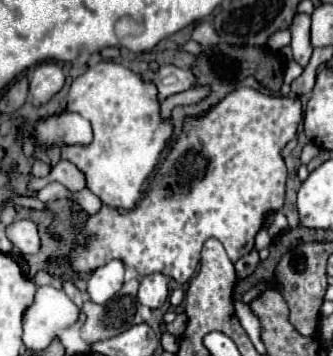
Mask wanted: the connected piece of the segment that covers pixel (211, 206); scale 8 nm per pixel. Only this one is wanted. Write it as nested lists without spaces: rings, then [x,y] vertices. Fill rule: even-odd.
[[[236,88],[232,90],[232,94],[226,94],[216,106],[212,106],[208,112],[200,114],[200,116],[186,116],[184,118],[184,124],[182,124],[182,132],[176,136],[176,140],[172,140],[166,150],[162,152],[160,156],[160,162],[156,166],[156,170],[144,180],[142,184],[142,198],[140,202],[136,204],[136,208],[132,210],[116,210],[108,204],[102,204],[102,208],[96,212],[96,214],[90,214],[86,216],[86,222],[82,224],[82,228],[78,228],[78,236],[82,238],[80,242],[74,242],[68,256],[64,260],[56,260],[56,258],[50,258],[50,264],[64,264],[68,270],[72,270],[74,274],[82,274],[82,272],[94,272],[96,268],[104,266],[106,262],[110,260],[122,260],[124,262],[124,273],[125,266],[128,268],[134,268],[140,276],[148,276],[148,274],[154,274],[154,272],[162,272],[170,278],[174,278],[176,282],[184,284],[188,282],[196,268],[198,268],[198,262],[200,262],[200,250],[202,250],[202,244],[208,240],[208,238],[216,238],[222,242],[222,246],[226,248],[228,252],[228,258],[232,262],[236,262],[238,258],[242,258],[244,254],[252,252],[254,250],[254,238],[256,234],[262,230],[262,224],[264,224],[264,218],[266,214],[272,210],[272,212],[278,212],[284,204],[284,178],[286,178],[286,166],[284,166],[284,160],[280,156],[280,150],[284,148],[284,144],[288,140],[292,140],[296,136],[296,130],[298,130],[298,124],[302,122],[302,104],[296,96],[286,96],[286,98],[276,98],[276,96],[266,96],[258,90],[252,90],[252,88]]]

